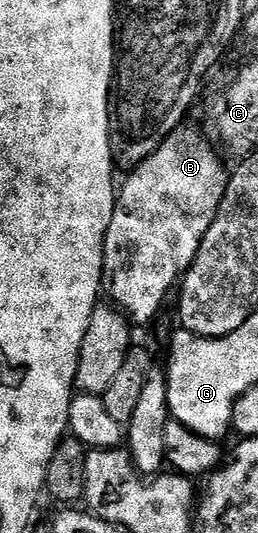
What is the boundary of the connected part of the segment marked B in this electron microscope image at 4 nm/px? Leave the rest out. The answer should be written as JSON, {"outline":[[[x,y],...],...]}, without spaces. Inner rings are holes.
{"outline":[[[181,127],[177,129],[175,133],[170,134],[170,136],[168,136],[137,169],[131,170],[131,172],[125,176],[128,178],[125,179],[124,186],[122,184],[119,186],[116,194],[114,215],[110,219],[110,227],[104,236],[104,270],[102,271],[102,279],[100,280],[103,296],[107,298],[115,308],[119,309],[120,312],[128,318],[129,322],[136,327],[139,327],[139,325],[150,324],[151,321],[159,315],[160,308],[164,305],[164,300],[166,300],[171,293],[173,296],[178,282],[183,278],[184,274],[188,272],[188,268],[194,263],[194,259],[200,250],[202,239],[206,239],[206,231],[210,231],[210,223],[214,223],[214,219],[218,215],[218,207],[226,195],[226,187],[228,186],[230,173],[227,168],[224,170],[225,158],[221,156],[217,146],[213,144],[211,140],[208,142],[202,134],[195,133],[194,130],[188,128],[189,127]]]}

